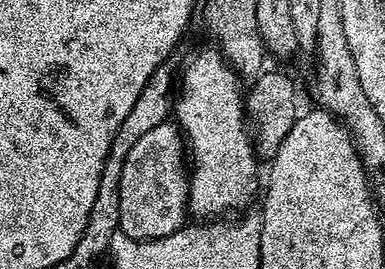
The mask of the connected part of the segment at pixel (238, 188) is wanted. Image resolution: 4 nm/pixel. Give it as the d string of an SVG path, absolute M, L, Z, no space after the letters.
M210 46L211 48L203 48L191 61L187 64L187 69L183 72L183 85L178 85L177 99L173 104L173 120L179 131L182 133L182 138L185 141L186 147L189 149L189 177L190 184L188 186L188 202L187 206L192 217L203 216L199 218L223 218L234 208L246 209L251 199L255 196L255 164L257 165L257 157L255 155L255 146L253 143L252 133L249 131L249 117L245 111L245 88L241 83L241 77L226 60L223 59L223 53L218 47Z

